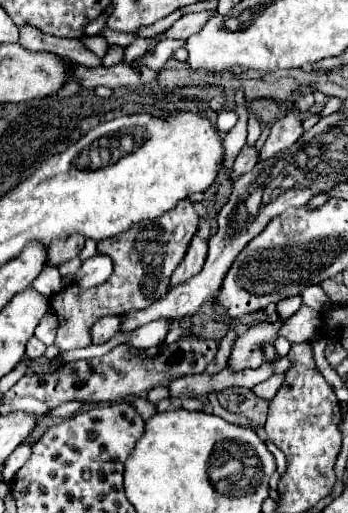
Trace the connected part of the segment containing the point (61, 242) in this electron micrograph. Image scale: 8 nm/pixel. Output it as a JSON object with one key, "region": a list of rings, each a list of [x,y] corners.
{"region":[[[75,233],[67,239],[57,239],[47,247],[49,253],[49,265],[59,265],[65,259],[73,259],[79,255],[79,251],[83,249],[85,237],[81,233]]]}

